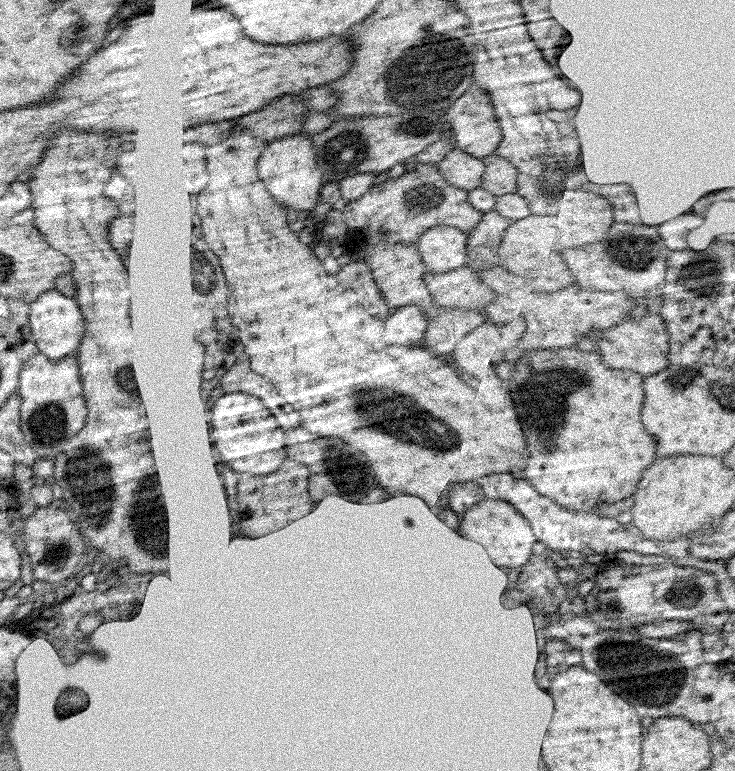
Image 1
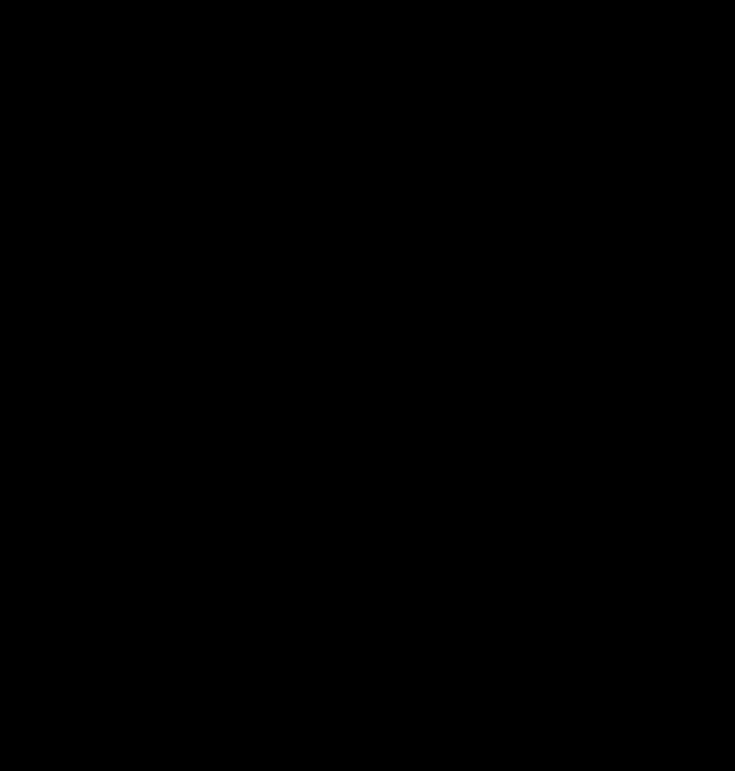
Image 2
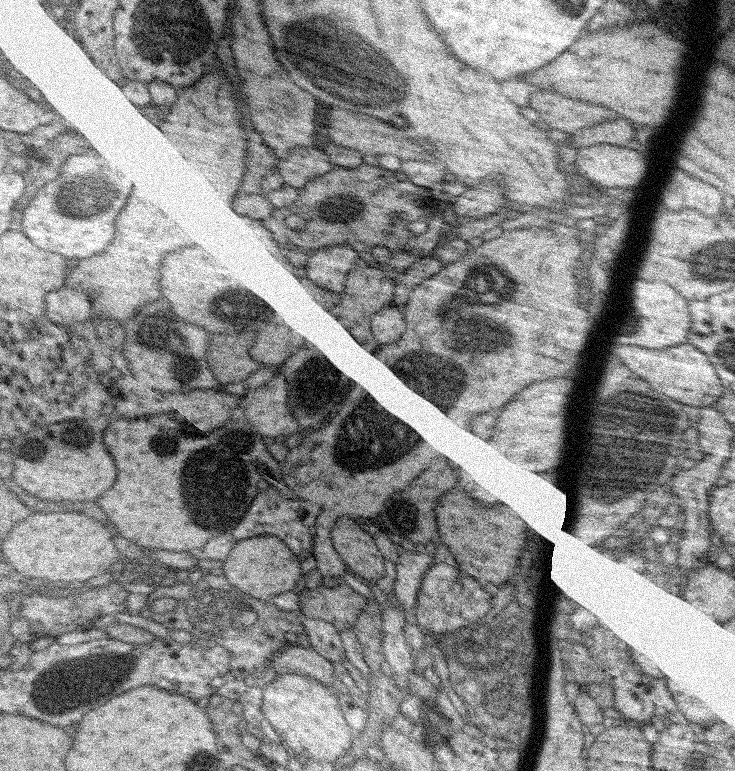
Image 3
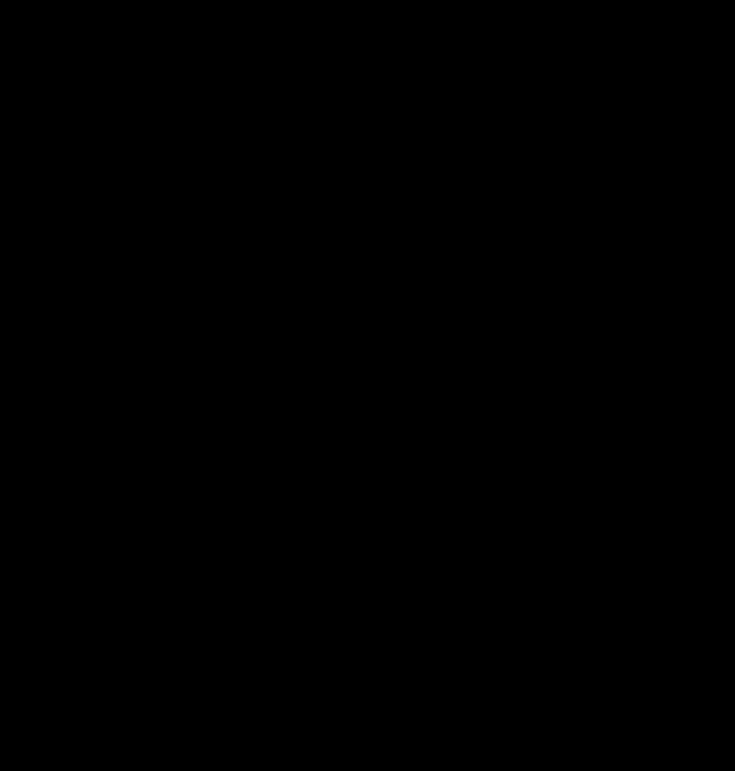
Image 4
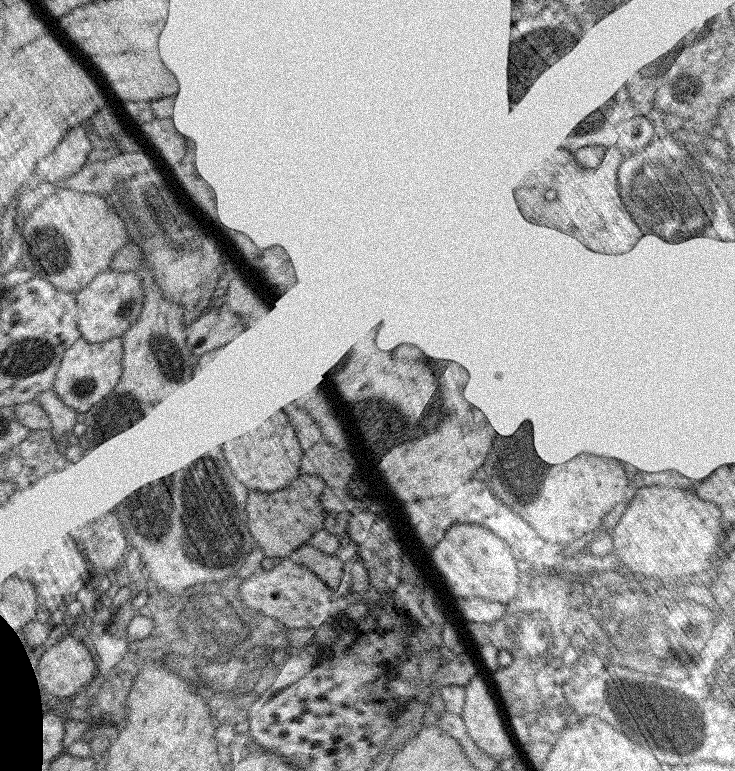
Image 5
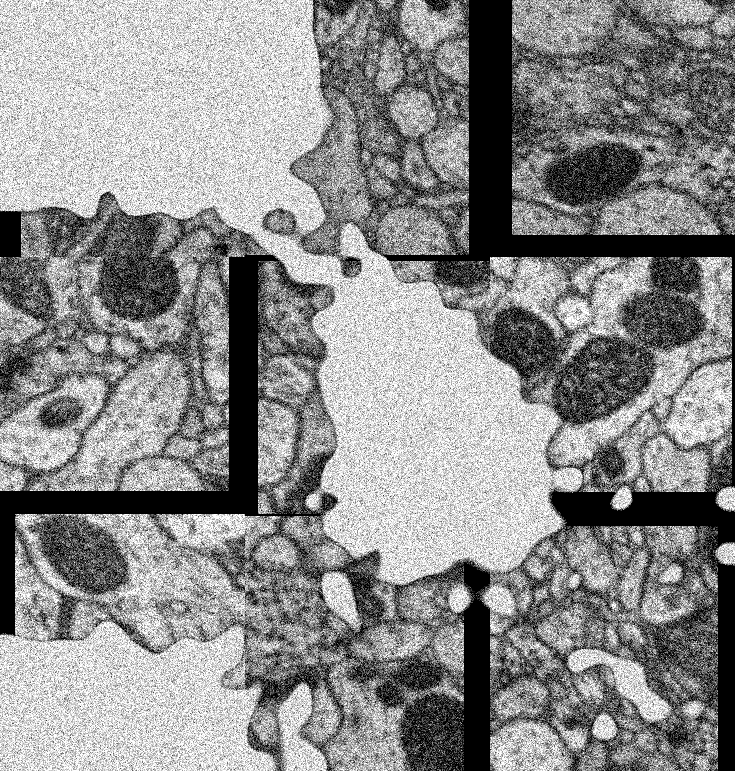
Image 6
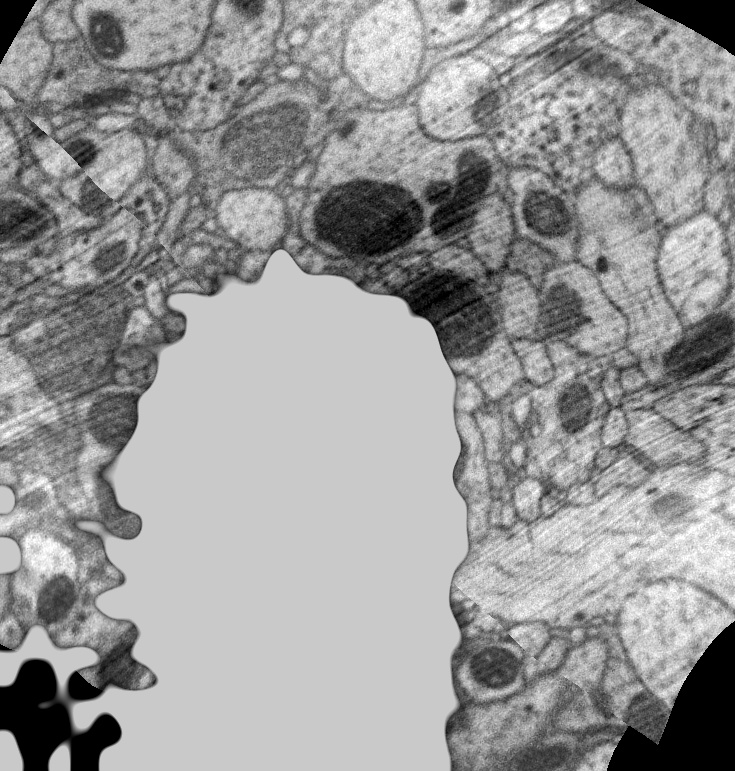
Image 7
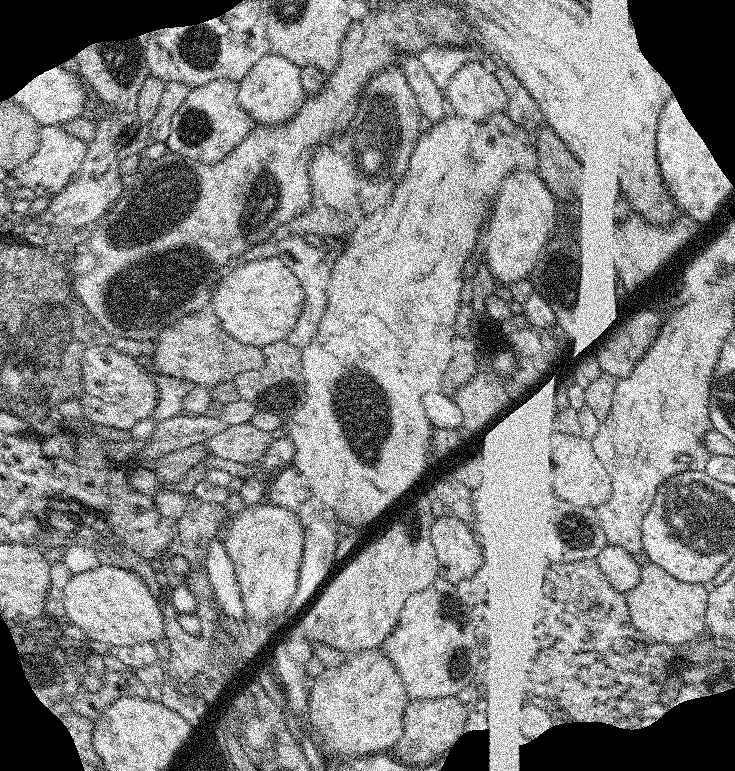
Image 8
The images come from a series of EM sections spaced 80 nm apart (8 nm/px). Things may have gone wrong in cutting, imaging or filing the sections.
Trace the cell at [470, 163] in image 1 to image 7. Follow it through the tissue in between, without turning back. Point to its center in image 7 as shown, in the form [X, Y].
[613, 431]

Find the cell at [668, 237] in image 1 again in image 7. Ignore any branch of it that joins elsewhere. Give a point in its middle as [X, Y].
[611, 162]

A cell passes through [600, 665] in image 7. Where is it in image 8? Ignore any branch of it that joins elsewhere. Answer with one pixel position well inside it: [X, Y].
[558, 167]

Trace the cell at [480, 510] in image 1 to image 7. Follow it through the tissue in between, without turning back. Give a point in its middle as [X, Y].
[256, 217]

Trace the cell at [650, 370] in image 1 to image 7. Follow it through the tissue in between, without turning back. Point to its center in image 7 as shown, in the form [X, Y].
[490, 235]

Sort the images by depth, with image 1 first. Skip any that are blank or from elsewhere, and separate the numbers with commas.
1, 8, 5, 3, 6, 7

